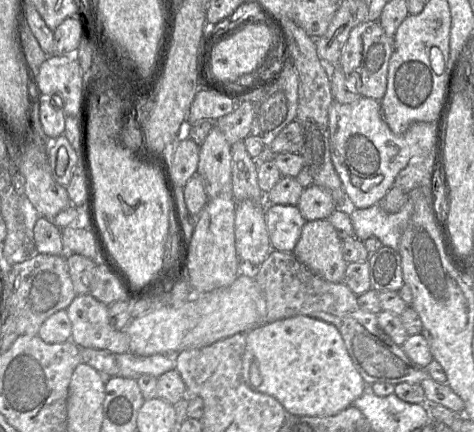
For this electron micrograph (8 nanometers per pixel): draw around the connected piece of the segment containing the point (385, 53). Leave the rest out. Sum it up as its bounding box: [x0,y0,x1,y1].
[338,20,394,101]

